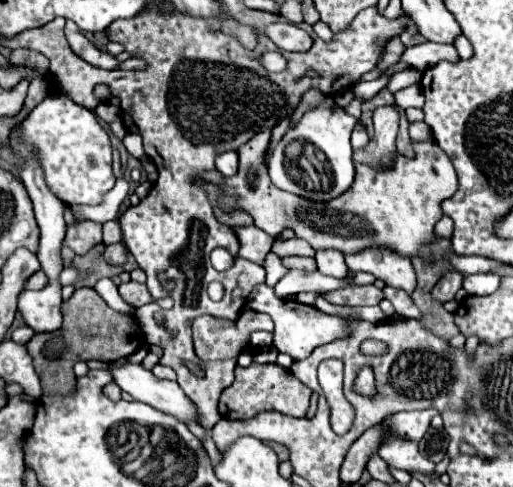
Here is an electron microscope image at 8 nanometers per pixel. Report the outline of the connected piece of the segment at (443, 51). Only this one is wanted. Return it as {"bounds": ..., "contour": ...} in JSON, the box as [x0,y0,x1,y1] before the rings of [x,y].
{"bounds":[399,42,459,70],"contour":[[[423,42],[419,46],[407,48],[401,54],[401,58],[399,58],[399,62],[407,62],[413,68],[419,68],[419,70],[435,66],[439,60],[449,60],[449,62],[459,60],[459,54],[457,54],[455,46],[453,44],[431,44],[431,42]]]}

